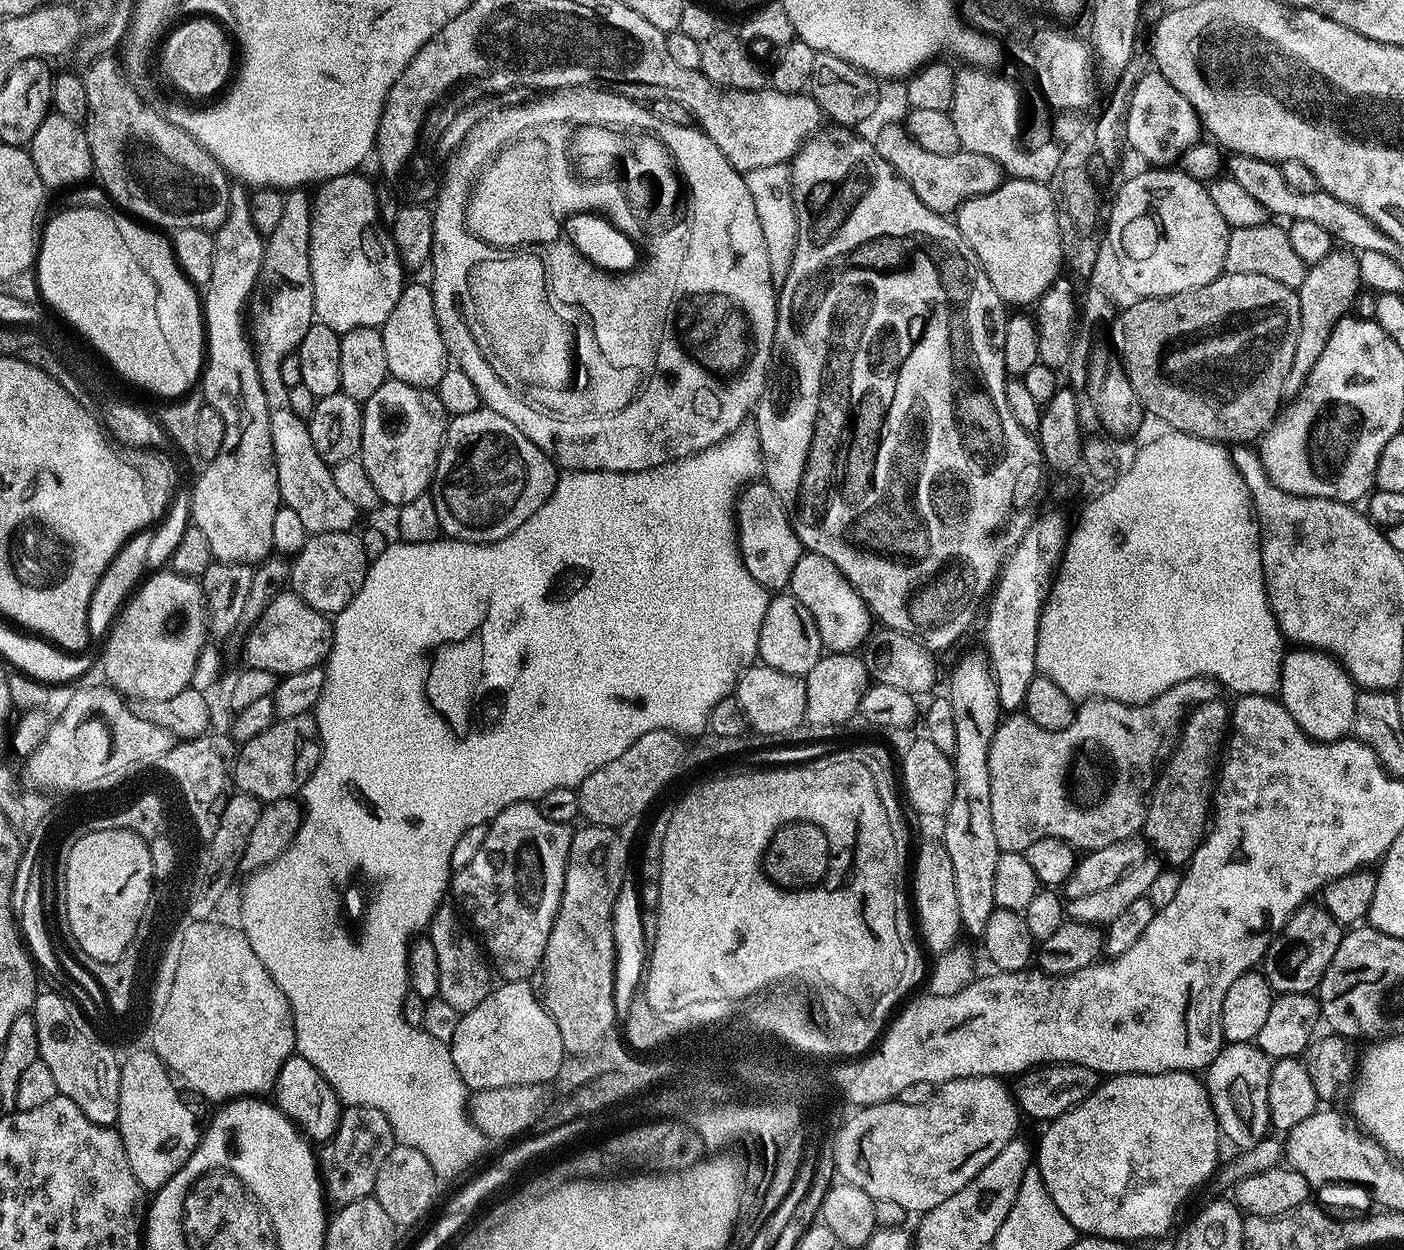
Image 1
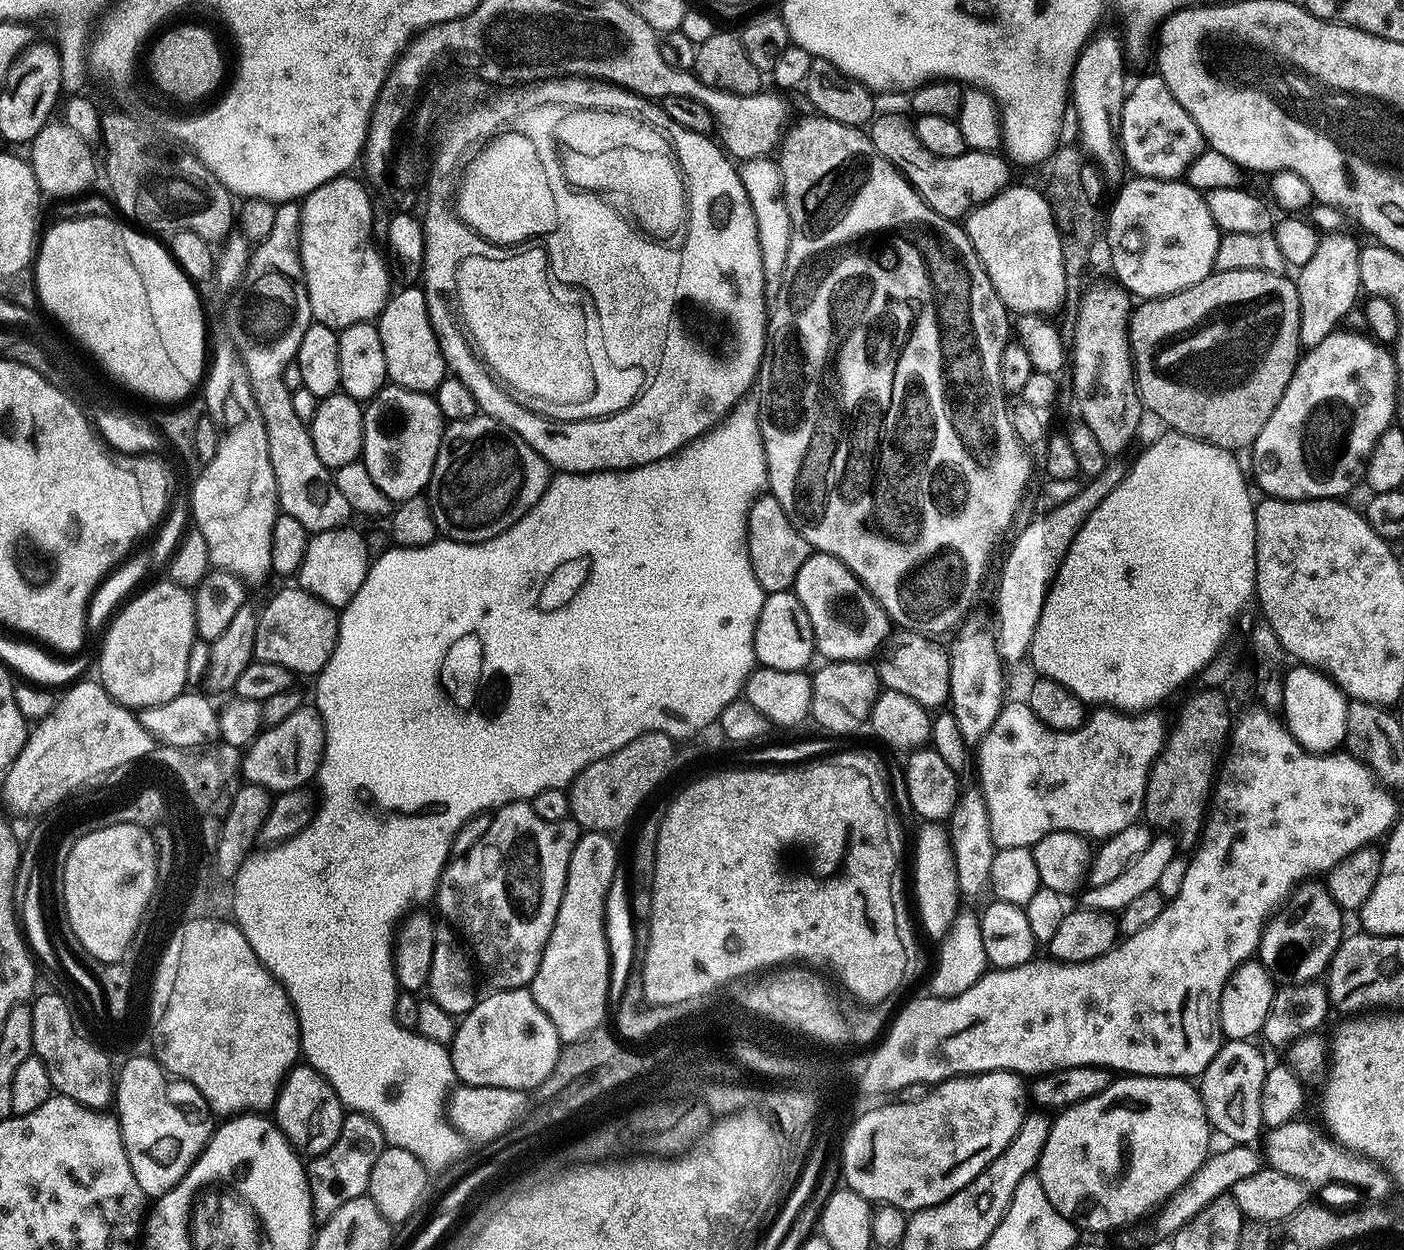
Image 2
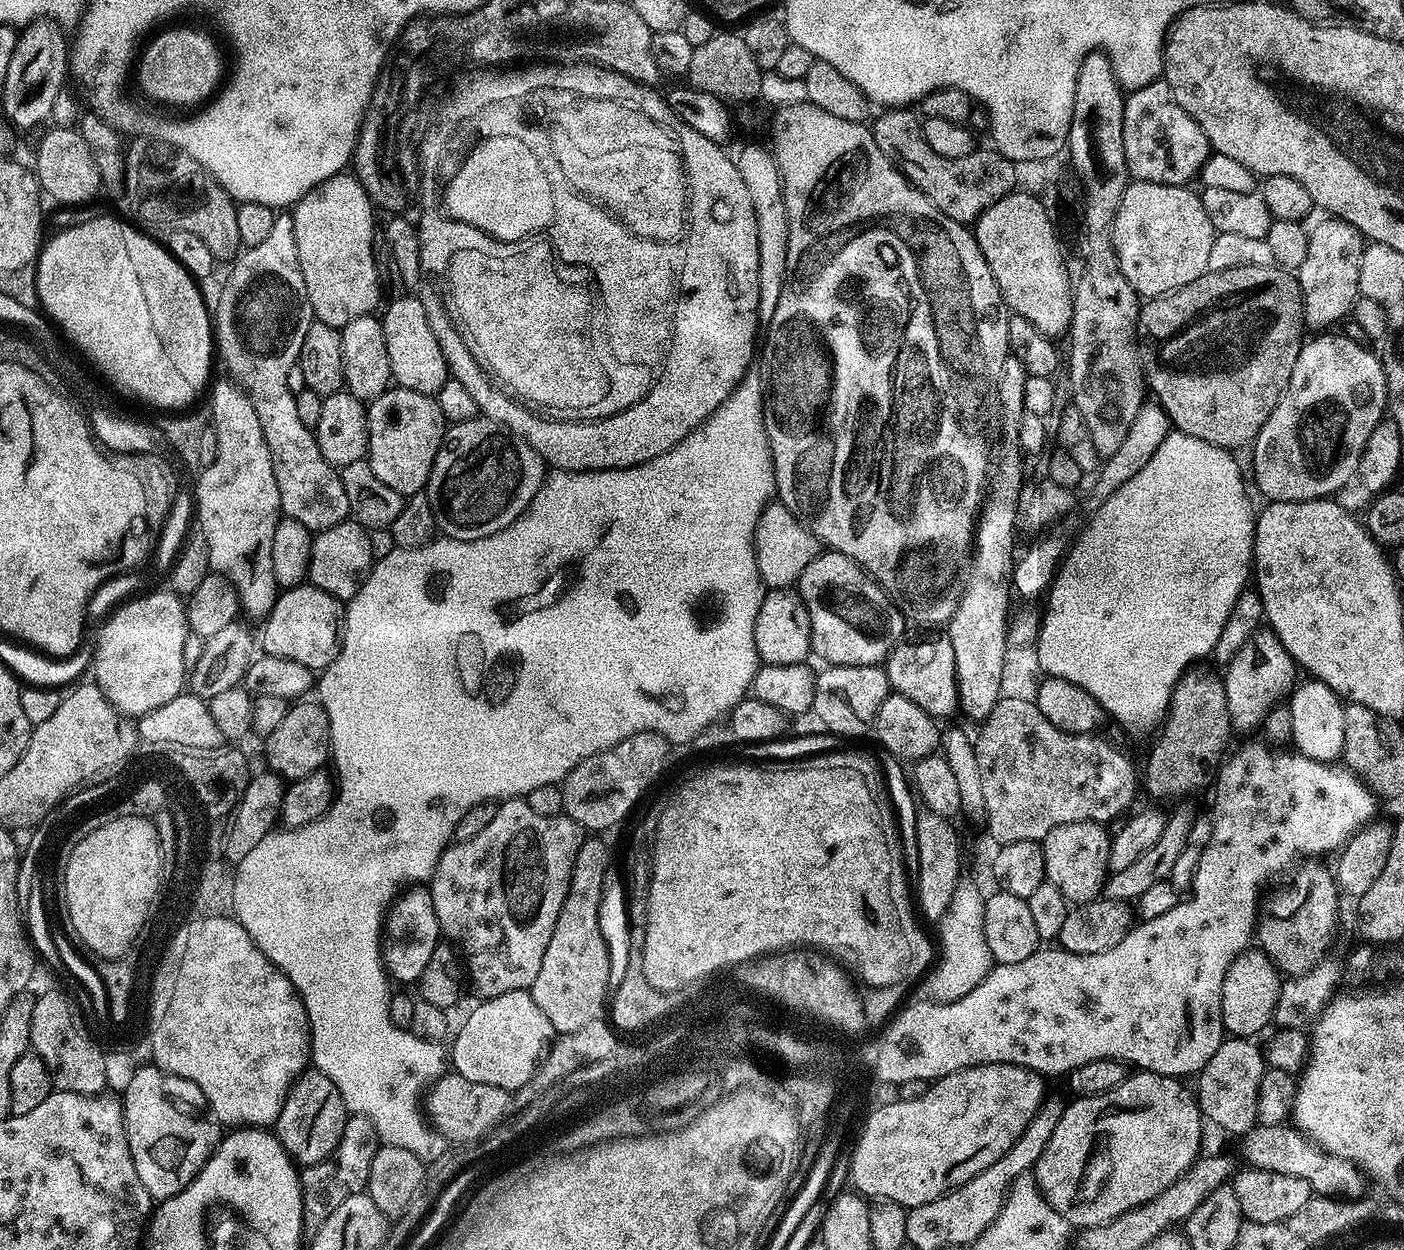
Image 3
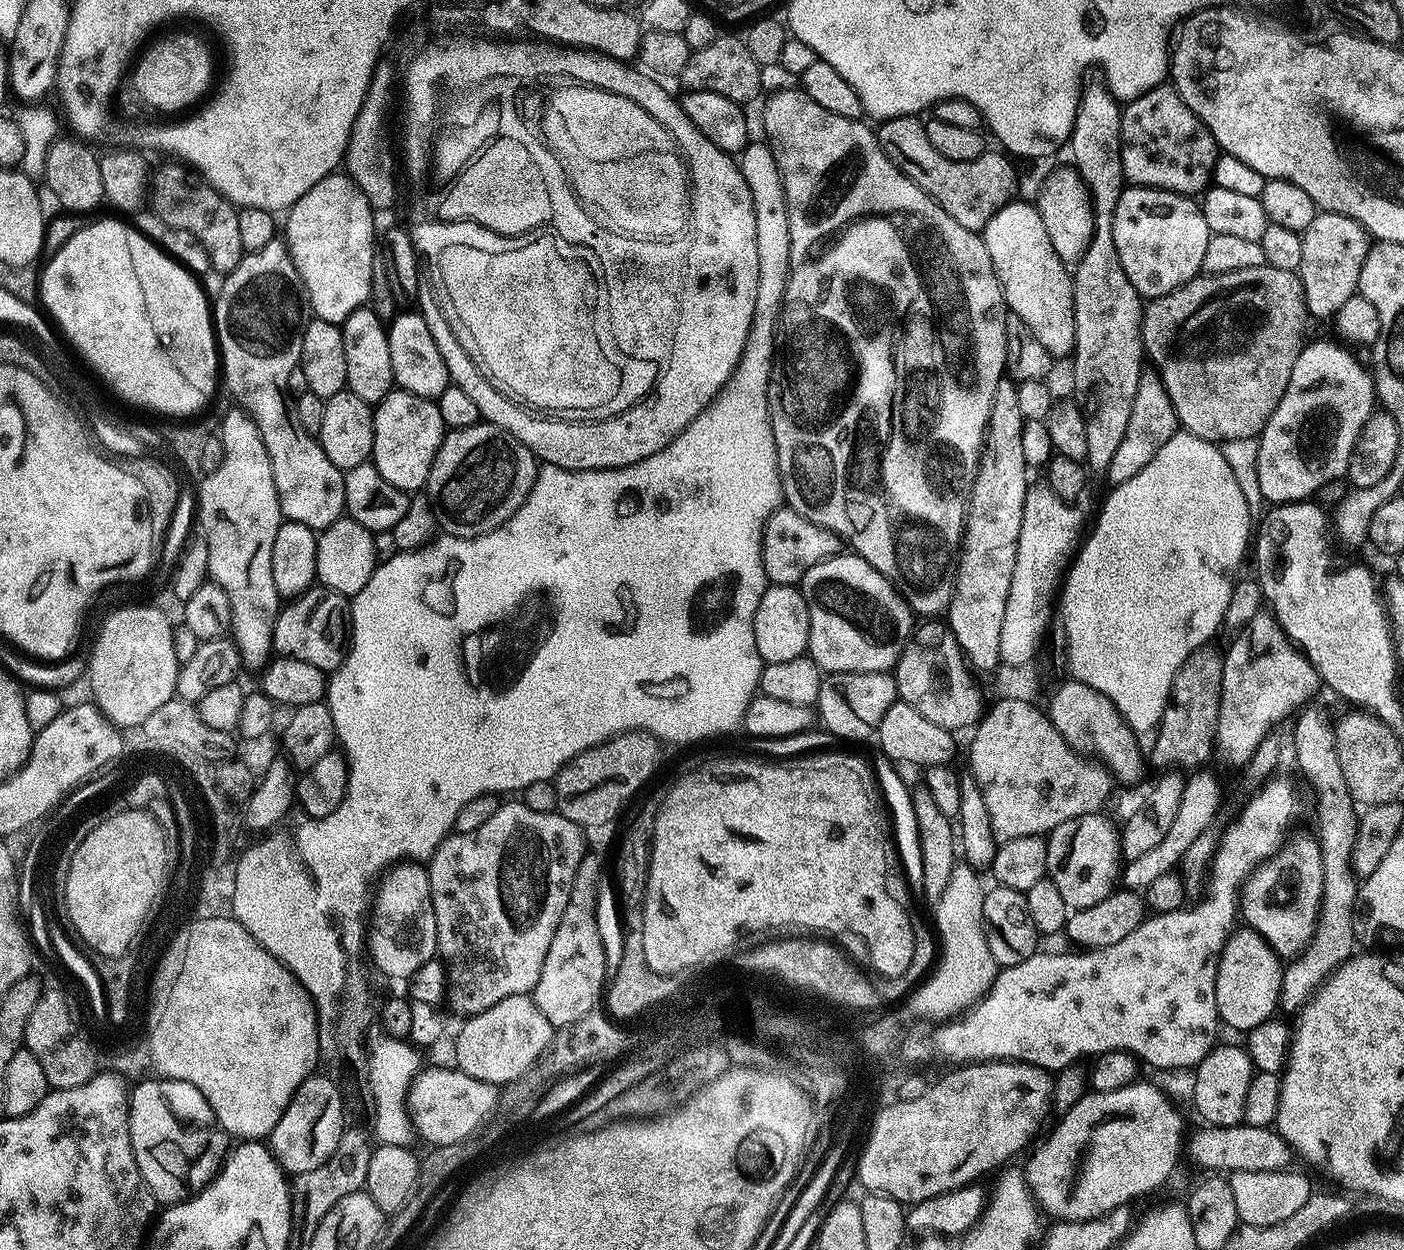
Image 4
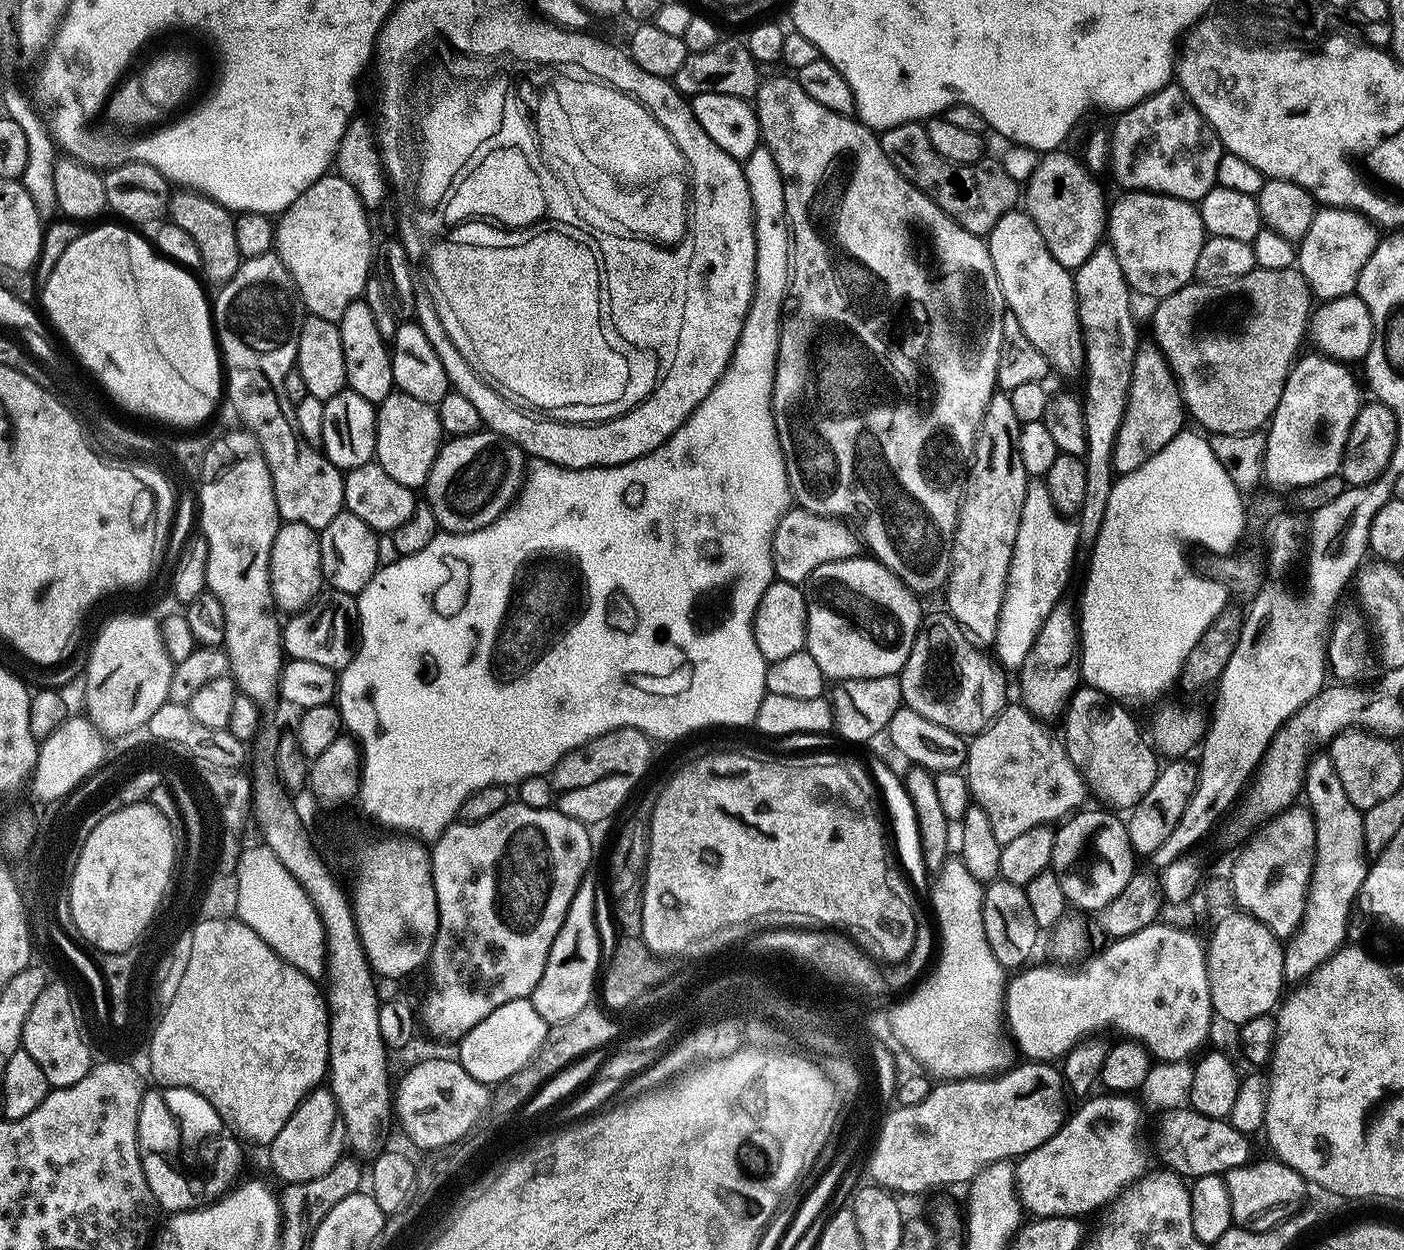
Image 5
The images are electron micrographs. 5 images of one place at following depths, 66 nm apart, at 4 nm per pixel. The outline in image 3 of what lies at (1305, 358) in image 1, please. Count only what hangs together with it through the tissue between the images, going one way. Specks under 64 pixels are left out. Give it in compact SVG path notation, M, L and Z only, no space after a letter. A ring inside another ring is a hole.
M1324 218L1308 233L1306 262L1298 270L1300 293L1304 303L1304 323L1312 330L1328 330L1331 324L1351 313L1360 296L1360 267L1366 247L1365 237L1345 220Z

